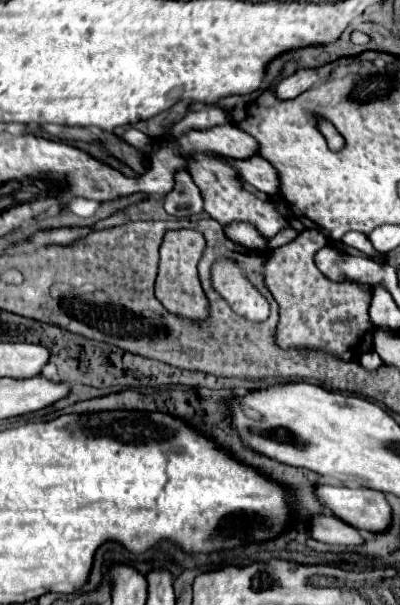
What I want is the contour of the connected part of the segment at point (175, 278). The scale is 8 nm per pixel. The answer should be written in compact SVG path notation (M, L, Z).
M181 229L181 231L169 231L165 235L161 245L161 263L155 283L155 297L161 301L161 305L165 305L169 313L181 319L201 323L209 319L209 301L205 299L205 293L197 277L197 243L185 243L185 241L199 241L199 233L191 229Z

